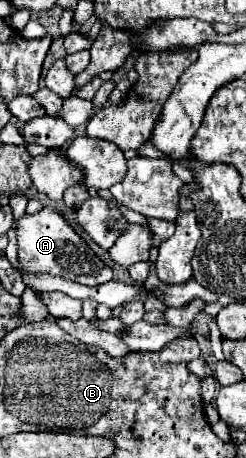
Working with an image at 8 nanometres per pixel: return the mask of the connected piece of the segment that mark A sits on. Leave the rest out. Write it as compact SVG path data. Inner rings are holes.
M42 207L38 213L24 213L16 221L18 233L18 263L26 273L58 275L80 285L102 285L112 279L112 271L96 257L96 253L84 243L84 239L64 221L52 207Z

